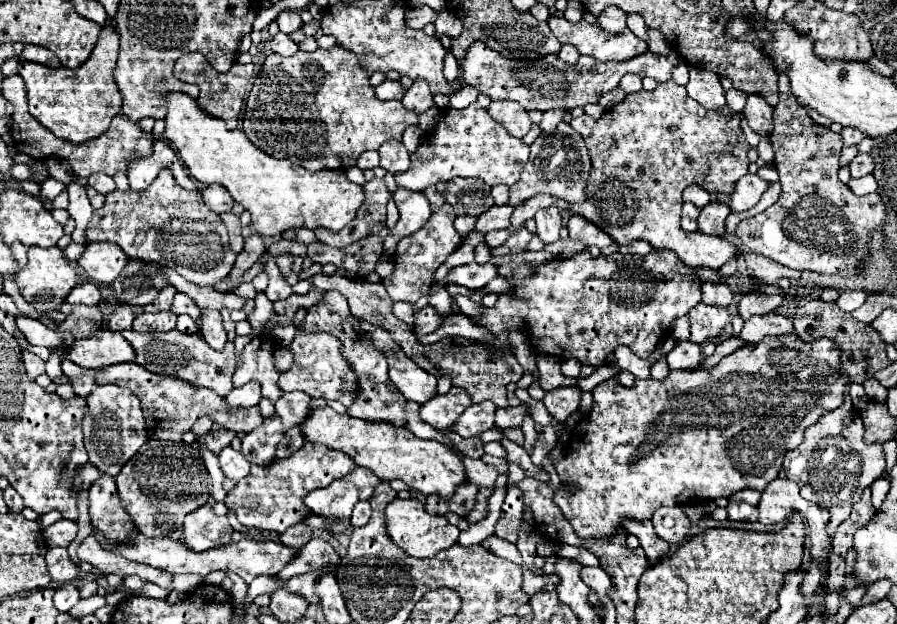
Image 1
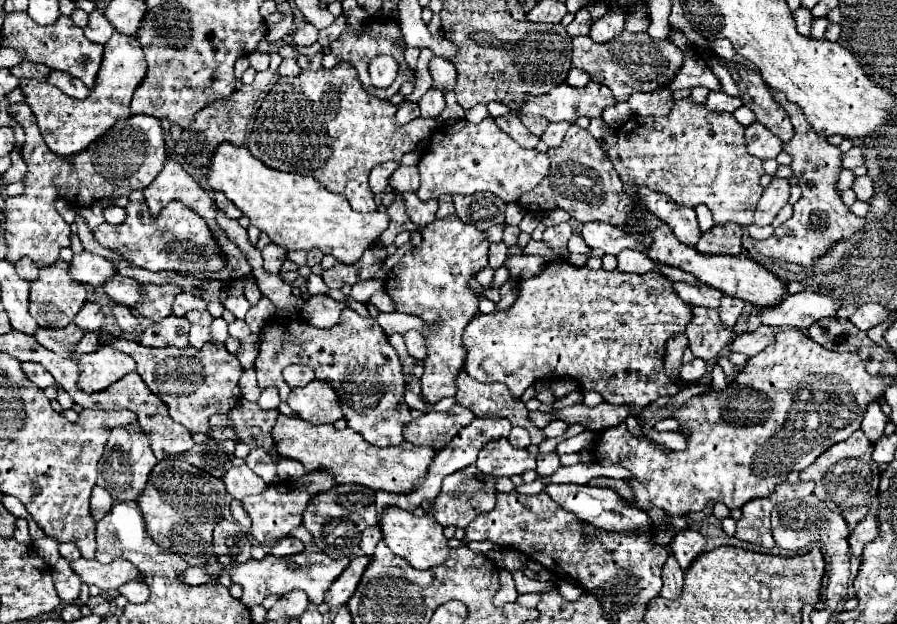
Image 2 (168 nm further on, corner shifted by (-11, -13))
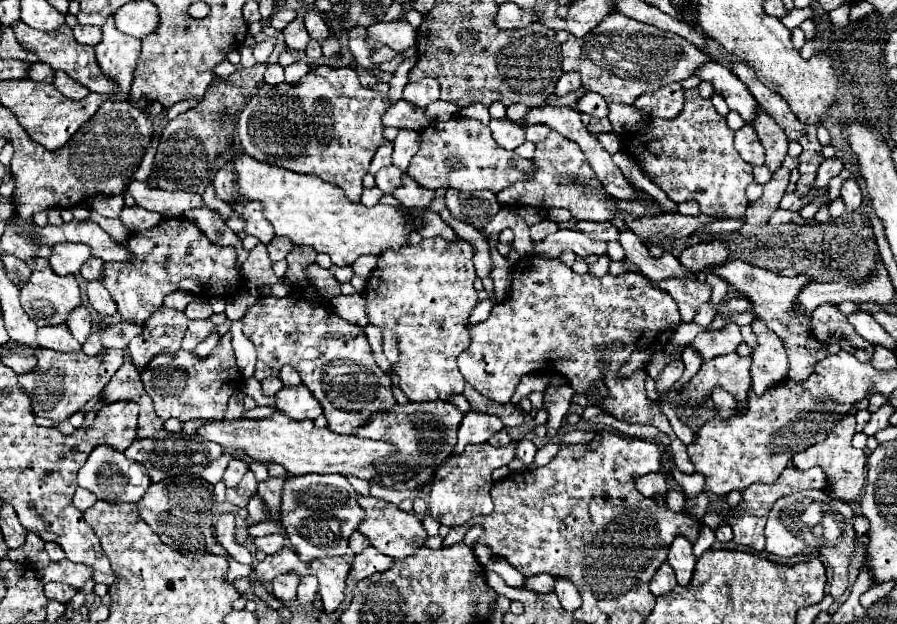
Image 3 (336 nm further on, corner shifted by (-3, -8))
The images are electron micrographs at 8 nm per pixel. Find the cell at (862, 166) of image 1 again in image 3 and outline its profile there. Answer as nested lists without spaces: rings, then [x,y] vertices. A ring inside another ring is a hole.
[[[849,178],[849,180],[843,182],[843,186],[841,186],[841,198],[845,200],[847,212],[853,212],[863,202],[863,194],[861,194],[861,188],[859,188],[855,178]]]

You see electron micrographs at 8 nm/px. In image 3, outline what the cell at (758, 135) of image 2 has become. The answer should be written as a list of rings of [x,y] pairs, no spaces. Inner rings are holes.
[[[745,124],[743,128],[739,128],[735,132],[735,148],[737,148],[739,156],[753,166],[765,162],[765,150],[751,124]]]

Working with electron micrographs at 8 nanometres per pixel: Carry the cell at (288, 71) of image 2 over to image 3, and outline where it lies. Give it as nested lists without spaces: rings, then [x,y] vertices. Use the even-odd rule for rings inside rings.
[[[269,64],[267,70],[265,70],[265,78],[263,78],[267,84],[281,84],[285,82],[285,68],[281,64]]]

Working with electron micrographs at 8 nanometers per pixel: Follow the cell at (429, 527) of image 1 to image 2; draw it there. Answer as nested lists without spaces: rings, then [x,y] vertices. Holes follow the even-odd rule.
[[[387,507],[379,517],[379,529],[383,533],[383,541],[387,543],[387,547],[395,555],[403,557],[415,569],[429,569],[429,567],[441,565],[447,559],[449,545],[443,535],[443,527],[429,515],[417,517],[399,507]]]

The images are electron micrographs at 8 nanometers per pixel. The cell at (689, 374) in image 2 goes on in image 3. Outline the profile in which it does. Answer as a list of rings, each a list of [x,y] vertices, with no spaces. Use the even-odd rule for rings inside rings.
[[[675,360],[671,364],[667,364],[667,368],[661,372],[659,380],[655,382],[657,386],[657,392],[663,392],[663,390],[669,390],[685,372],[685,364],[681,360]]]

